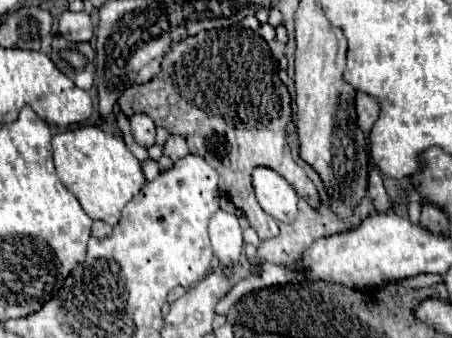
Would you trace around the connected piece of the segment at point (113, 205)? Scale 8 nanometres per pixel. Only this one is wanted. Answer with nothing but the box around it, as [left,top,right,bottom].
[52,127,146,225]

